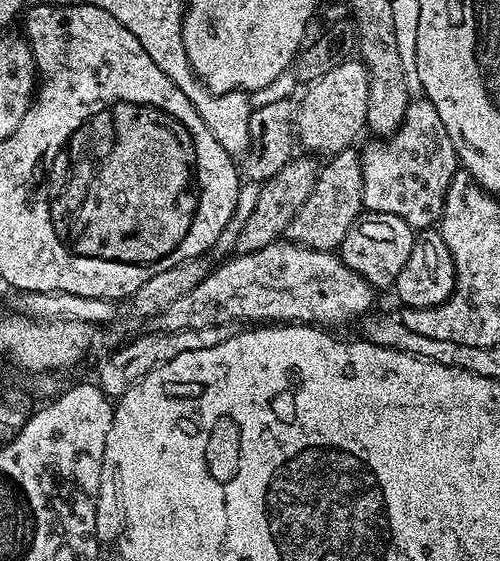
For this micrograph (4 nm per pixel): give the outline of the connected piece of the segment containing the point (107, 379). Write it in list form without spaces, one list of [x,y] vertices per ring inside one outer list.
[[[232,325],[212,326],[211,328],[191,328],[190,330],[180,330],[179,332],[167,332],[160,328],[153,328],[150,334],[141,334],[138,338],[130,340],[126,346],[121,346],[105,363],[101,366],[101,371],[95,377],[96,385],[101,387],[111,400],[121,398],[133,385],[147,372],[167,364],[167,360],[175,360],[175,356],[180,356],[182,352],[199,352],[199,348],[215,348],[215,344],[223,344],[234,334]]]

